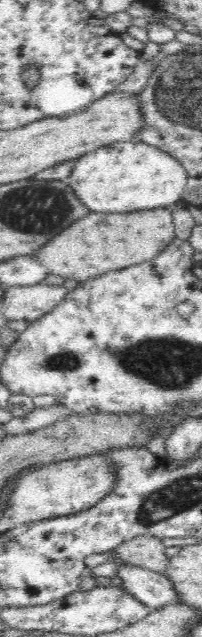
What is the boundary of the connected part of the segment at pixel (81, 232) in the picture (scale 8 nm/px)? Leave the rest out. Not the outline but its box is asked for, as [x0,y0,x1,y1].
[35,209,175,282]

